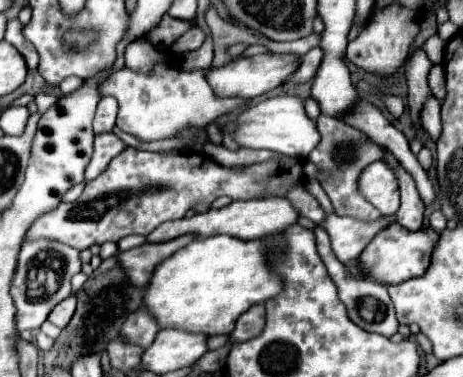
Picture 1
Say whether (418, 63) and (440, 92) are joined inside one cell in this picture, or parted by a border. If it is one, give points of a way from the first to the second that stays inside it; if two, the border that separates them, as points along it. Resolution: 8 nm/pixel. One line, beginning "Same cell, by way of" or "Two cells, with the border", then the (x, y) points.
Two cells, with the border (431, 94), (430, 86), (428, 85), (428, 75), (432, 70), (433, 64)

